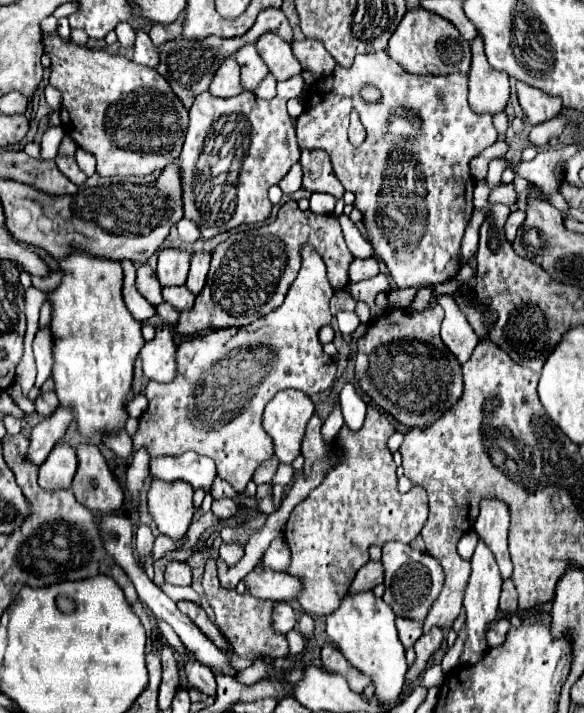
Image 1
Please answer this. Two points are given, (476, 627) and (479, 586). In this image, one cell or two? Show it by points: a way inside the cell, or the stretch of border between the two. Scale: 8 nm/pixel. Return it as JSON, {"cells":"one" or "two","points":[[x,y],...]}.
{"cells":"one","points":[[475,606]]}

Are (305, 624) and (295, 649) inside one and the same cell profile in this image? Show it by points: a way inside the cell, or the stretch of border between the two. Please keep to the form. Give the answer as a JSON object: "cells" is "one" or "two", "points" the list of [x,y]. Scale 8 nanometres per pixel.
{"cells":"two","points":[[296,628],[298,632],[300,632],[300,634],[302,634],[302,636],[306,640],[308,640]]}

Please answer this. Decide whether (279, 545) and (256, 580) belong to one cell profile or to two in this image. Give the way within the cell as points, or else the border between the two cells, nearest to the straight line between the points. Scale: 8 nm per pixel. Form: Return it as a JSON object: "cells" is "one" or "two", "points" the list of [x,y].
{"cells":"two","points":[[260,566],[269,568],[270,570],[275,570],[276,572],[288,571]]}

